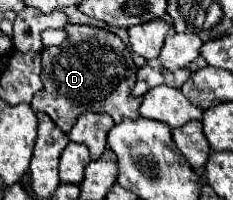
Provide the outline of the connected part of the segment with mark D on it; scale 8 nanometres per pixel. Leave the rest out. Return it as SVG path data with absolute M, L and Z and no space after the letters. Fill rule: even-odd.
M66 25L66 41L60 47L46 47L42 51L42 91L32 99L32 109L44 111L68 133L80 113L108 113L114 123L122 119L138 119L138 107L142 97L132 97L138 67L132 61L132 53L122 39L106 29L90 25Z

